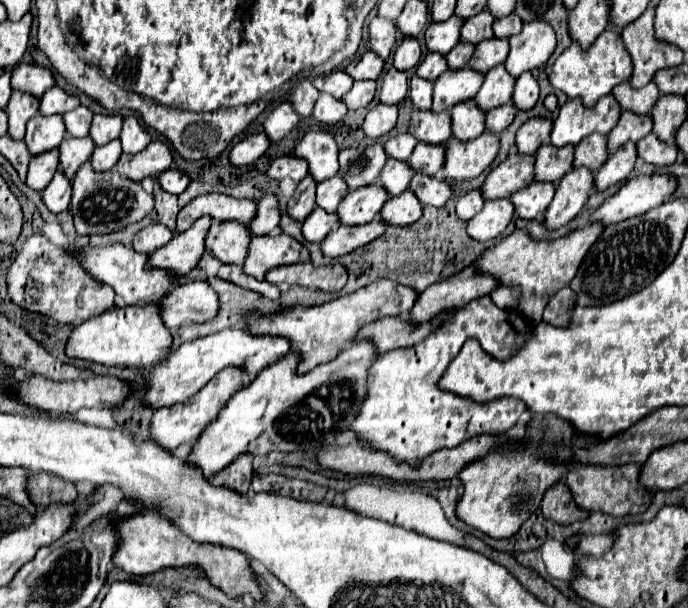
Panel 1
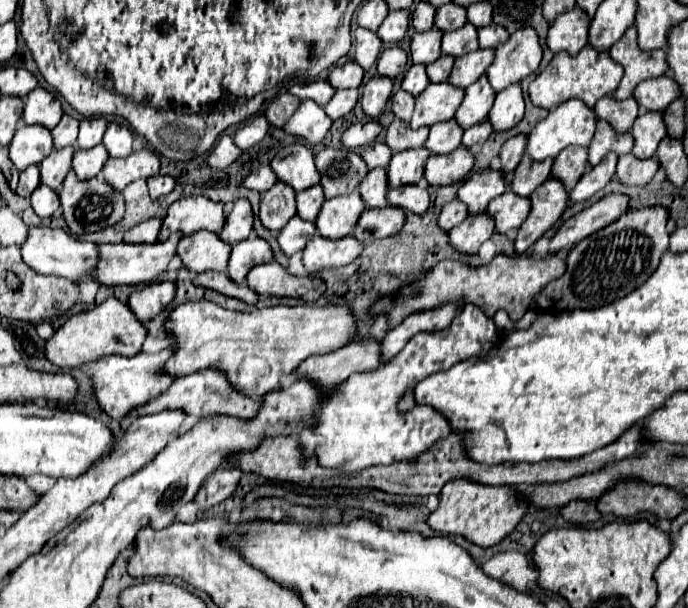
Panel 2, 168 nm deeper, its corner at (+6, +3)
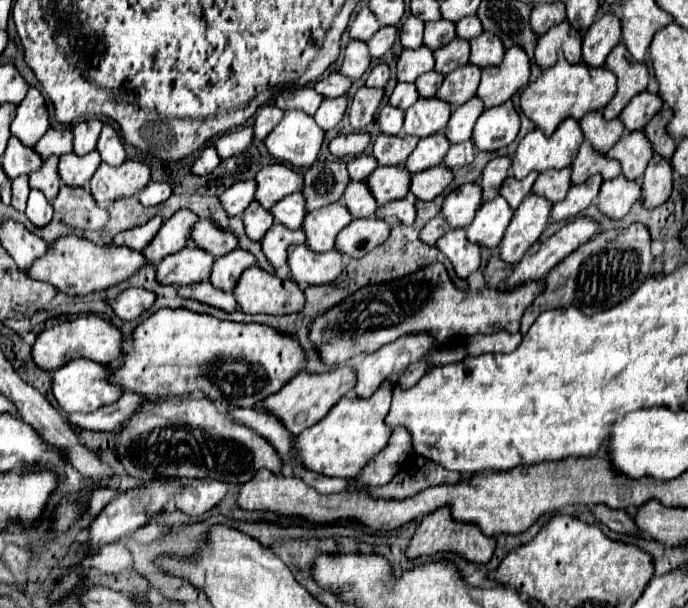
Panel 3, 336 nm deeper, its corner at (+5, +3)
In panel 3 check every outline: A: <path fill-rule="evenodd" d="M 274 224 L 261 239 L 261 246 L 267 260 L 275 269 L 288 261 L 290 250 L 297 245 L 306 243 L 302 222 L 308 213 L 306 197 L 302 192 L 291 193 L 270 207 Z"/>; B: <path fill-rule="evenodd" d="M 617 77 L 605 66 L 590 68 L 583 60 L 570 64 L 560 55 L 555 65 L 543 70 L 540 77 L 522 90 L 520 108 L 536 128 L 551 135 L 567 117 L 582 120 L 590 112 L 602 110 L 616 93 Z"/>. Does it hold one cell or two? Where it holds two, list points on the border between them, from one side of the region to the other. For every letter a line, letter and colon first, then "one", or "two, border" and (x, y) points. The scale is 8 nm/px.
A: two, border (274, 222), (282, 223), (289, 228), (301, 228)
B: one

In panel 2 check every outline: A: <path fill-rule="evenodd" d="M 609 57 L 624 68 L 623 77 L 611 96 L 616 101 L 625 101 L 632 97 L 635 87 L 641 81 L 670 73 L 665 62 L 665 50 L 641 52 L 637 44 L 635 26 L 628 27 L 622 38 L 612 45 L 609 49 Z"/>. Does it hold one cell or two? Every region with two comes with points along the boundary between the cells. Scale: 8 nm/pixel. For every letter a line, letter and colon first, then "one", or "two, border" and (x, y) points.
A: one

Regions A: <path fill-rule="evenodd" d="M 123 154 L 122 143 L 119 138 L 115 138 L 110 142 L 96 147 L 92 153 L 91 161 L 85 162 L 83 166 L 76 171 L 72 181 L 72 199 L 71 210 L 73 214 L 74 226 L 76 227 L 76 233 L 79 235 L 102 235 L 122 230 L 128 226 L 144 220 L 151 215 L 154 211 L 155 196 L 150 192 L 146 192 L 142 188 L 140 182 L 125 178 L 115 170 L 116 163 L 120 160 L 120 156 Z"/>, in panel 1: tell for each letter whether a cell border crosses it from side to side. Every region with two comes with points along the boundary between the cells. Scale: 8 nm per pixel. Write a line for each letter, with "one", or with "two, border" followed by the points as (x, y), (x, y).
A: two, border (91, 160), (91, 166), (97, 171), (114, 169)

